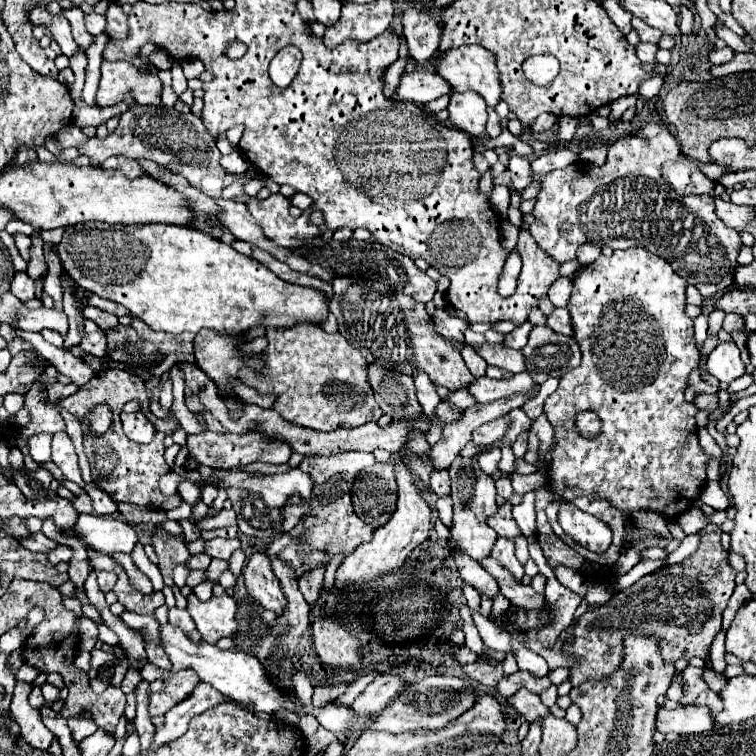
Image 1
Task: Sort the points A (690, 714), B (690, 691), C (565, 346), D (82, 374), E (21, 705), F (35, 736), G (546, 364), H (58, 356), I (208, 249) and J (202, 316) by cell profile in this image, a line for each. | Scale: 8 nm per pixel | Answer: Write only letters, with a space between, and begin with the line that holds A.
A
B
C G
D H
E F
I J

